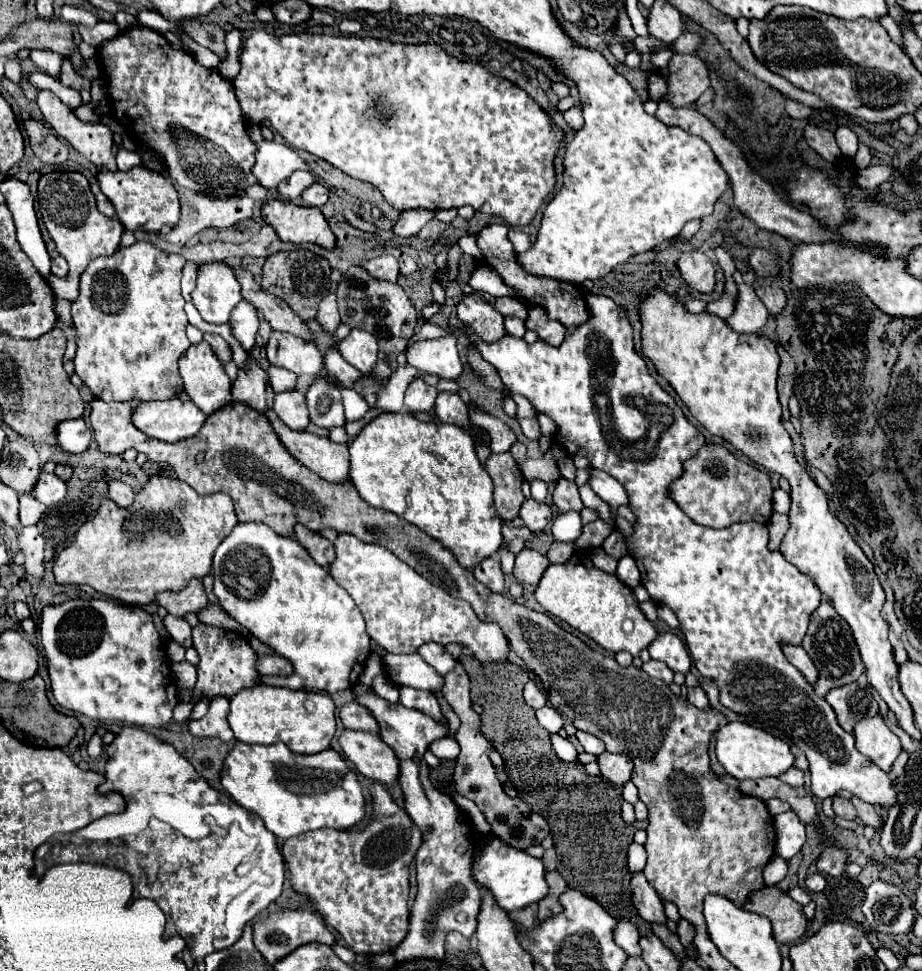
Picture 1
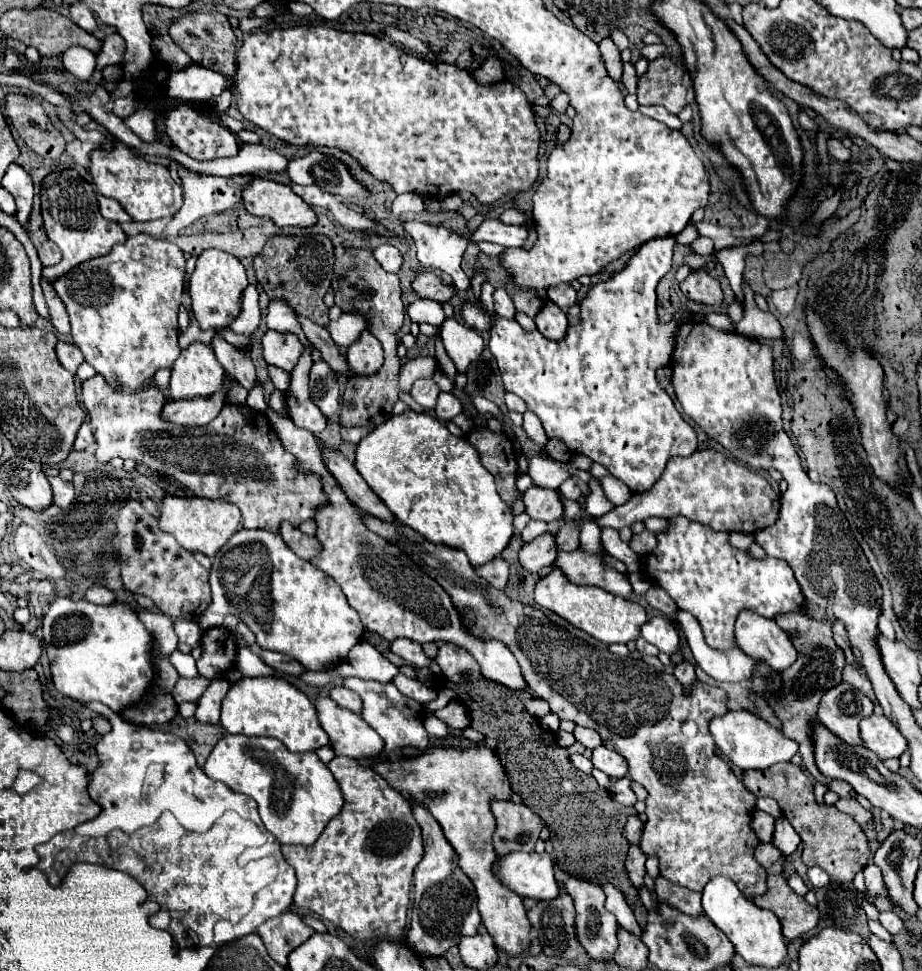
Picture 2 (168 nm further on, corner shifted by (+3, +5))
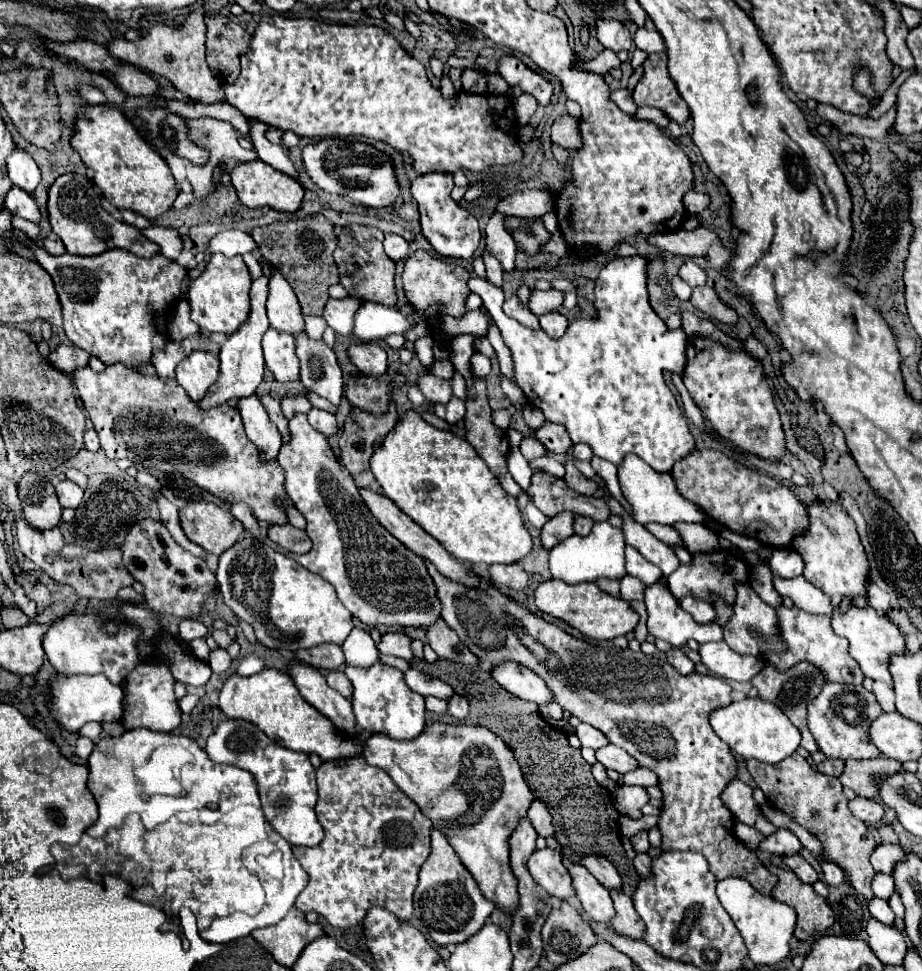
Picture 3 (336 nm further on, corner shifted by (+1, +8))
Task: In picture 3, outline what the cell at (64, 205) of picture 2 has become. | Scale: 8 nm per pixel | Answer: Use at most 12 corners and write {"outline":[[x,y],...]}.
{"outline":[[80,174],[48,192],[52,232],[68,254],[112,248],[148,258],[160,252],[138,228],[102,208]]}

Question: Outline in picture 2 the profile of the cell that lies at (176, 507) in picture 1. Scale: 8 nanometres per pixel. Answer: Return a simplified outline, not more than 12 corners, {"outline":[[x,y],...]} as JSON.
{"outline":[[166,495],[160,529],[214,557],[242,529],[222,499]]}

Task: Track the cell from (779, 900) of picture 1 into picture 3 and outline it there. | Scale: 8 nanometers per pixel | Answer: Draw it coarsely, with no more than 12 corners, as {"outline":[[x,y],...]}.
{"outline":[[776,868],[772,898],[796,910],[794,936],[808,940],[834,924],[826,900],[790,870]]}

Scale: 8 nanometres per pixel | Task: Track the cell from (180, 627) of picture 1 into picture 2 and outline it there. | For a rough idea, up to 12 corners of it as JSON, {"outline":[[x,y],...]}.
{"outline":[[196,621],[174,623],[180,643],[196,647],[204,633]]}

